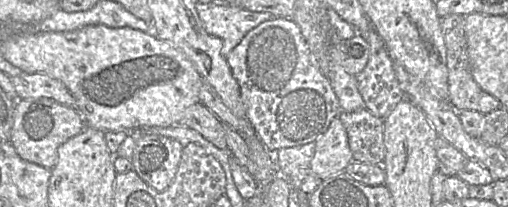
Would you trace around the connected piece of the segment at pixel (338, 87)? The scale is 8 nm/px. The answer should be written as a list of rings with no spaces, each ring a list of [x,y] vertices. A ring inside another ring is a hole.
[[[330,61],[326,78],[338,98],[341,111],[354,112],[366,108],[357,87],[356,75],[348,74],[340,65]]]

